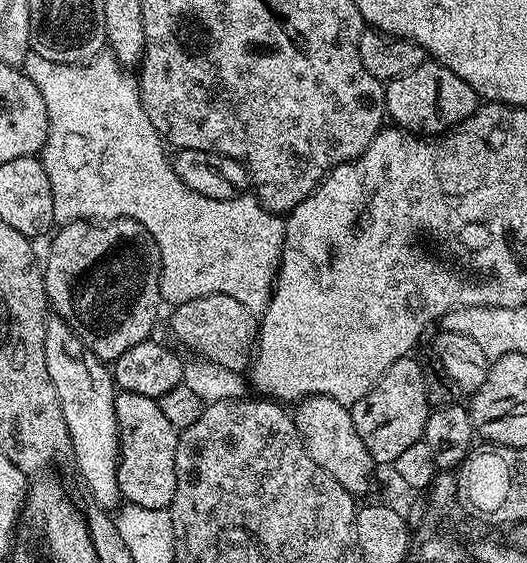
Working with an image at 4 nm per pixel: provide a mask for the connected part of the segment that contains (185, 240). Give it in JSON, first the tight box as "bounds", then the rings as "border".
{"bounds":[24,53,286,313],"border":[[[103,53],[95,55],[93,59],[85,63],[57,63],[48,61],[48,57],[40,57],[31,54],[27,57],[24,64],[26,75],[34,84],[36,89],[40,89],[40,97],[44,97],[44,109],[48,109],[48,125],[50,132],[46,138],[46,144],[43,145],[40,152],[40,158],[44,169],[50,178],[52,185],[52,209],[54,210],[55,220],[59,224],[77,223],[79,221],[109,221],[112,219],[134,219],[156,241],[158,252],[162,258],[162,273],[158,276],[162,286],[161,296],[177,305],[184,301],[192,301],[201,295],[227,295],[236,297],[240,305],[244,305],[248,310],[255,313],[261,313],[266,310],[270,294],[274,292],[274,280],[278,278],[278,267],[282,263],[282,246],[286,240],[286,225],[281,214],[273,211],[267,211],[253,194],[243,193],[234,199],[209,199],[184,185],[178,179],[174,172],[173,162],[166,159],[167,148],[164,146],[164,140],[159,135],[158,130],[148,121],[148,113],[144,113],[142,108],[142,98],[138,92],[138,81],[133,74],[129,75],[127,68],[114,58],[113,54]]]}

